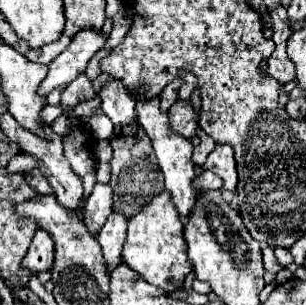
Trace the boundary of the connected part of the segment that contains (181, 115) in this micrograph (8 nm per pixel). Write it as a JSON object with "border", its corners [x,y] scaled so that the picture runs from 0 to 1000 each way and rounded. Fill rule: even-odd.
{"border":[[[578,328],[559,354],[552,354],[552,393],[559,393],[559,420],[565,433],[605,446],[605,452],[631,452],[644,439],[644,413],[650,413],[650,374],[644,361],[624,348],[624,334],[592,334]]]}

